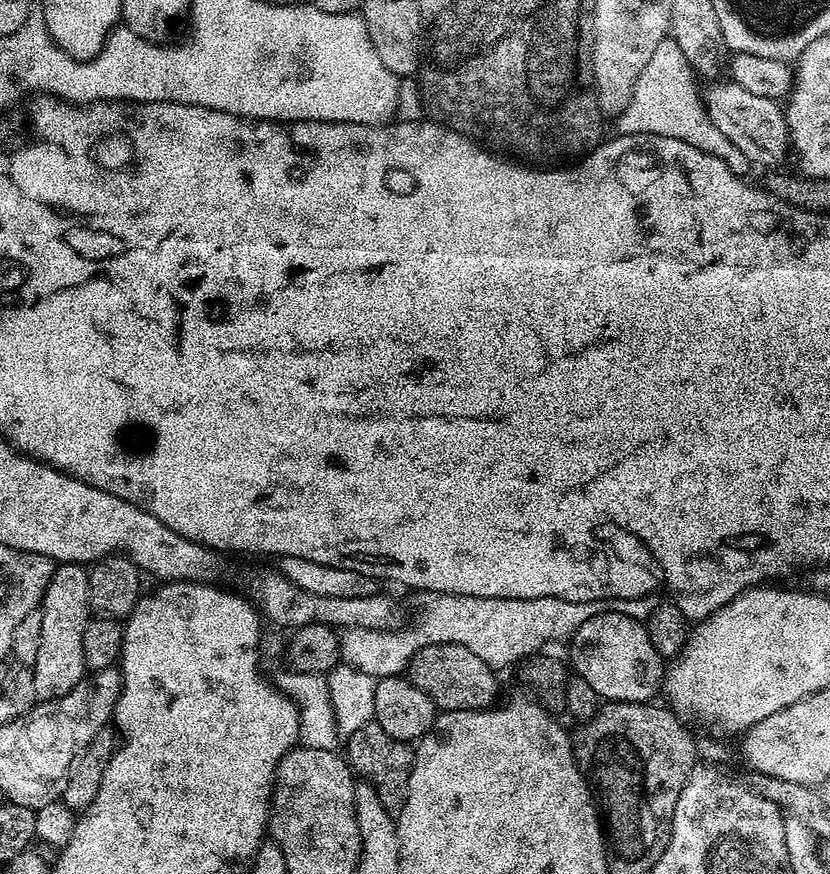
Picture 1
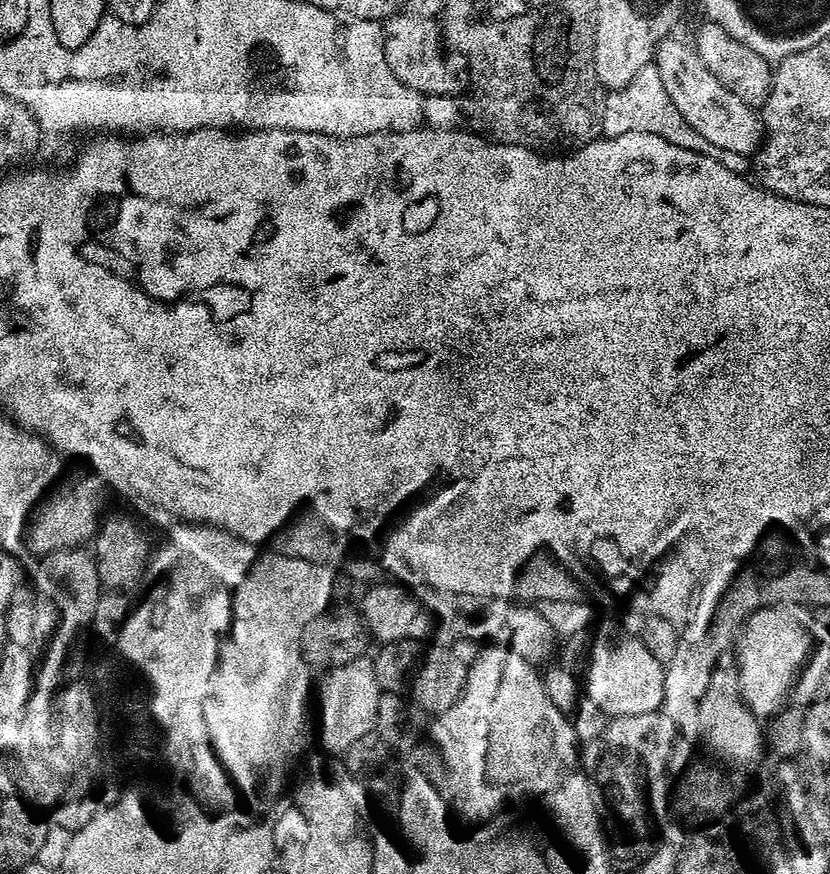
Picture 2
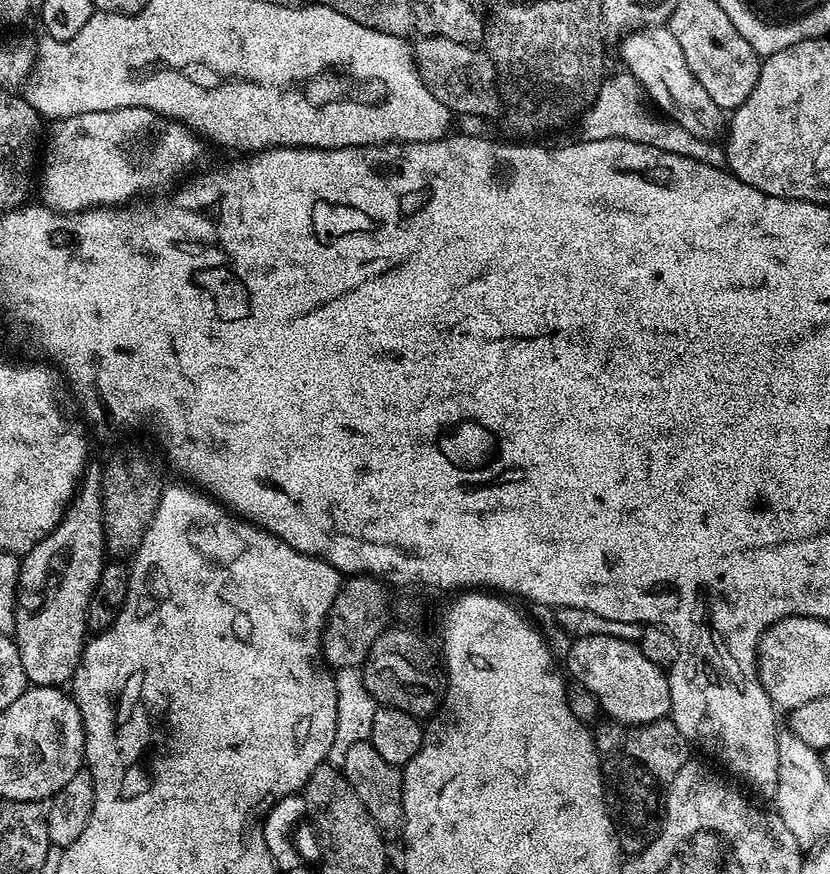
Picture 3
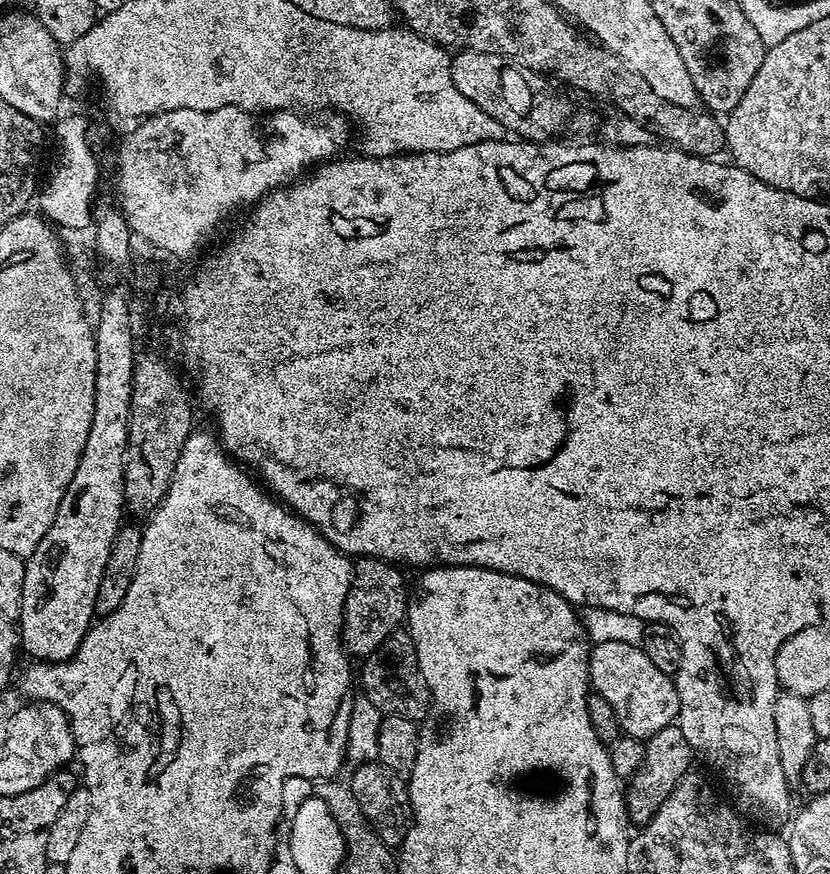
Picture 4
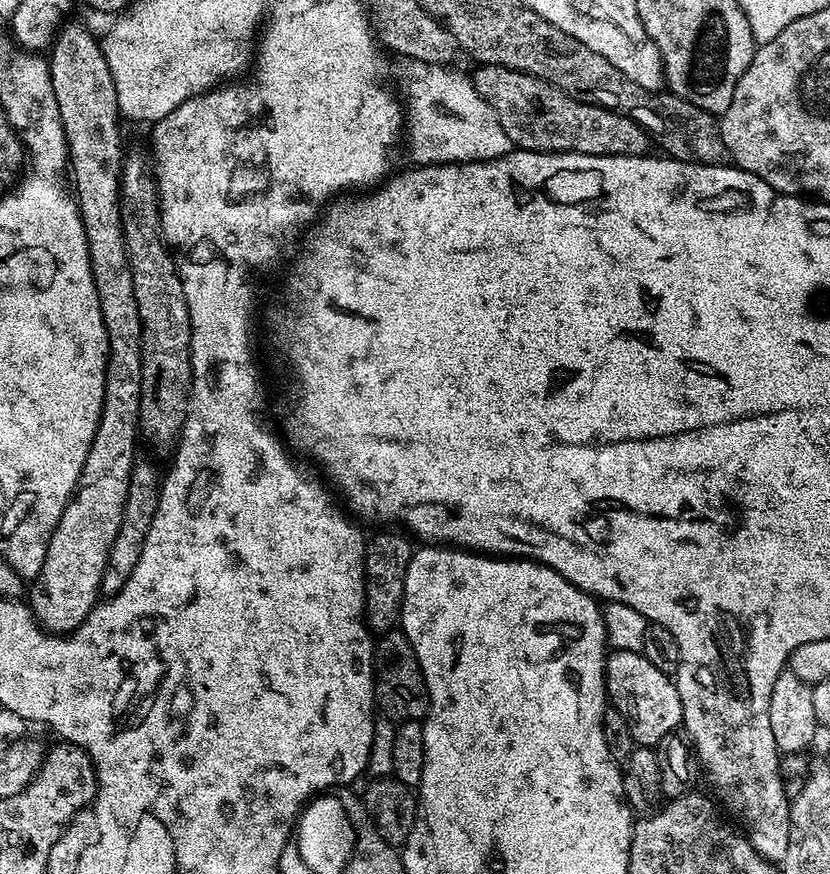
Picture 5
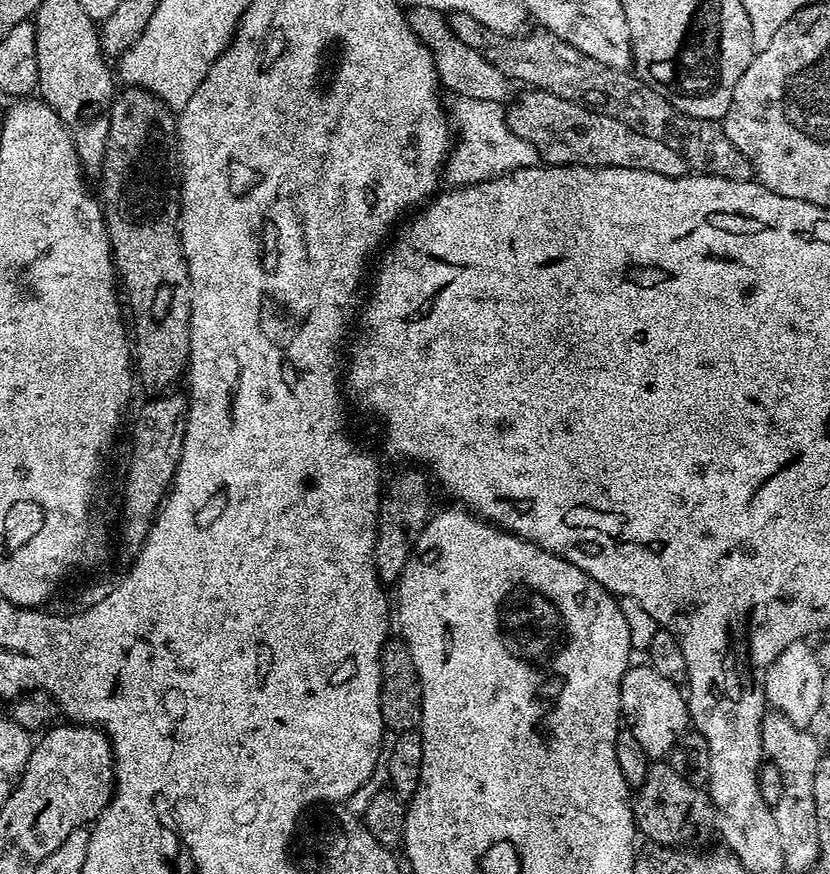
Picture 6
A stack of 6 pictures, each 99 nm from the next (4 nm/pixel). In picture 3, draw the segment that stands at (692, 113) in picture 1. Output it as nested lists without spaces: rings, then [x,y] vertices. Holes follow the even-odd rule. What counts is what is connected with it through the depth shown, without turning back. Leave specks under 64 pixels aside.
[[[621,70],[617,76],[609,75],[598,90],[596,100],[585,110],[578,121],[580,140],[629,140],[657,148],[670,154],[682,154],[686,158],[694,158],[698,162],[712,164],[715,168],[724,168],[726,152],[719,143],[703,140],[690,130],[686,130],[677,120],[661,114],[650,107],[641,84],[627,70]]]

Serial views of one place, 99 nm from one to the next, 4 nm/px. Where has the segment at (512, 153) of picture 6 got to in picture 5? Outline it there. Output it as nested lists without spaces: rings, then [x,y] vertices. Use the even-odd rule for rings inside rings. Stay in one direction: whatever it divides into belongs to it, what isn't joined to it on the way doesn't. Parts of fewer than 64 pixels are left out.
[[[413,60],[407,65],[408,77],[404,80],[406,100],[406,140],[408,148],[416,155],[415,163],[425,164],[469,164],[479,160],[497,160],[513,151],[512,139],[506,134],[498,114],[488,104],[486,98],[476,89],[467,75],[455,72],[455,67],[443,64],[423,64]]]

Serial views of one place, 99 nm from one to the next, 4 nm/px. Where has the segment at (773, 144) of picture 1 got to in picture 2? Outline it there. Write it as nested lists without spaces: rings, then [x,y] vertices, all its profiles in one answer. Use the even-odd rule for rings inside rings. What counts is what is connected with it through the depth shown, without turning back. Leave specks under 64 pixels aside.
[[[666,38],[658,47],[654,63],[658,74],[662,74],[662,86],[670,94],[678,112],[706,142],[714,142],[714,146],[722,146],[726,150],[734,150],[734,154],[751,157],[760,147],[764,138],[762,116],[753,105],[747,104],[738,94],[726,90],[710,70],[702,62],[691,43],[683,44],[677,38]]]

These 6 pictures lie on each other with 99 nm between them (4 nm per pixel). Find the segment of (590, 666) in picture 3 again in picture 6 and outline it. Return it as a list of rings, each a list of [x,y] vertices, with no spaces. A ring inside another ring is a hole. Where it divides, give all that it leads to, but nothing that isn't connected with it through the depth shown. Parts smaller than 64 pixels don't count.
[[[647,663],[629,667],[622,678],[620,687],[620,707],[623,715],[632,723],[632,736],[636,744],[651,759],[656,762],[668,758],[672,747],[681,743],[682,737],[689,731],[690,717],[688,715],[688,701],[681,685],[670,682],[670,678],[662,678],[658,670],[654,670]]]

